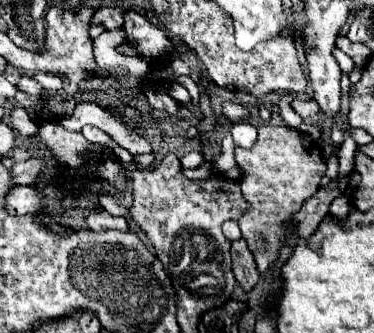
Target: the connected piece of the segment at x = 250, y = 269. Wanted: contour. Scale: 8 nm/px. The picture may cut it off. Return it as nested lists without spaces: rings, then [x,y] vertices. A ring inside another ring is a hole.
[[[234,240],[232,242],[232,270],[236,280],[240,282],[240,286],[250,292],[254,288],[254,284],[260,278],[260,272],[254,264],[254,256],[252,252],[246,248],[244,240]]]

